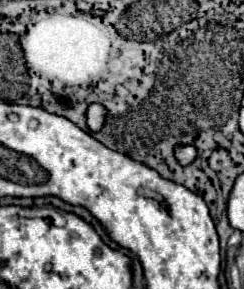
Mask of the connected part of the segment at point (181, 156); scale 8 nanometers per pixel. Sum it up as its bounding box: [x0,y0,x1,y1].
[173,144,198,166]

